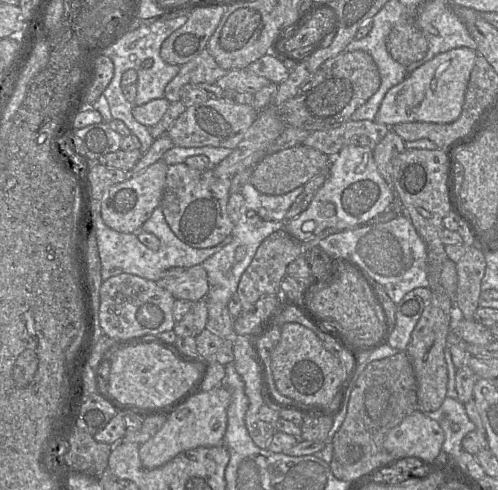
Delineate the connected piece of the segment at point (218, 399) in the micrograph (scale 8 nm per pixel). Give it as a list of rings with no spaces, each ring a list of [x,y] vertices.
[[[225,386],[213,388],[191,397],[172,415],[166,417],[162,428],[139,446],[139,457],[147,469],[160,467],[178,454],[197,447],[214,447],[223,444],[227,427],[227,408],[230,392]]]

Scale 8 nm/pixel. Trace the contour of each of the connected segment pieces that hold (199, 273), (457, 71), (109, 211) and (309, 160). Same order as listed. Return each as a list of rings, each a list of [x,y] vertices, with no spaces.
[[[202,264],[189,267],[181,276],[161,278],[157,284],[170,292],[175,299],[191,302],[204,300],[209,291],[207,272]]]
[[[465,47],[436,55],[386,93],[374,121],[388,127],[406,122],[448,124],[456,121],[462,112],[477,55],[477,51]]]
[[[160,159],[139,175],[111,186],[99,202],[99,211],[104,223],[117,232],[138,233],[153,210],[160,206],[165,190],[167,168],[165,161]]]
[[[297,145],[273,154],[267,154],[254,167],[249,182],[262,194],[282,195],[304,186],[320,172],[327,170],[331,157],[304,145]]]

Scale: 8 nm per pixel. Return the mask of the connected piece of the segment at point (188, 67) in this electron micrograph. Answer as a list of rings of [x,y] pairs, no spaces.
[[[206,47],[194,59],[180,66],[178,74],[166,85],[164,98],[170,103],[178,102],[184,85],[216,84],[227,72],[218,66]]]

